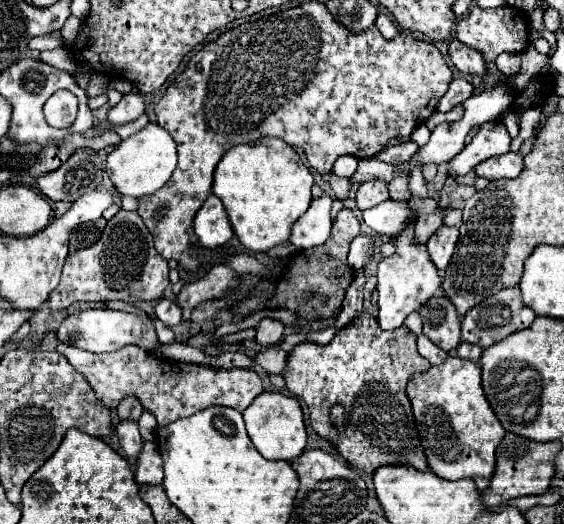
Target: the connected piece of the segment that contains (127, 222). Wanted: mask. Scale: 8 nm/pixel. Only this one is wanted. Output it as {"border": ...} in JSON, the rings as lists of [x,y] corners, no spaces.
{"border":[[[120,210],[108,220],[100,240],[94,246],[68,254],[60,284],[54,292],[50,292],[48,308],[50,312],[64,312],[74,302],[158,300],[170,284],[168,272],[168,262],[156,252],[152,236],[138,212]]]}

